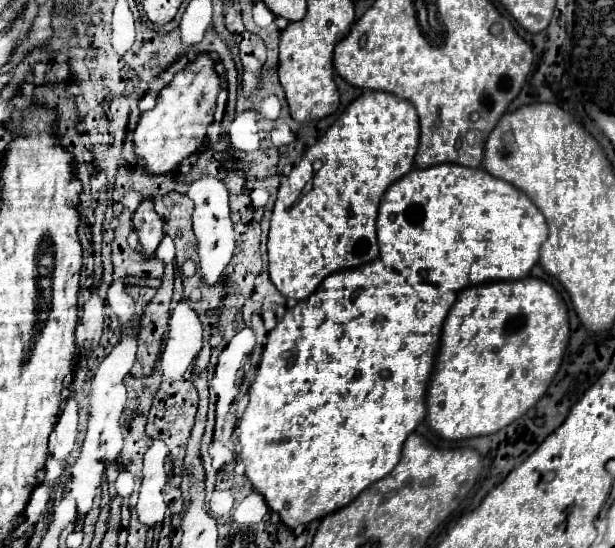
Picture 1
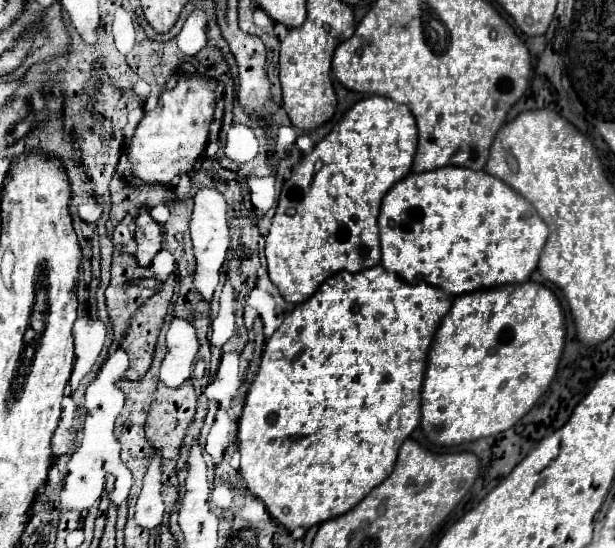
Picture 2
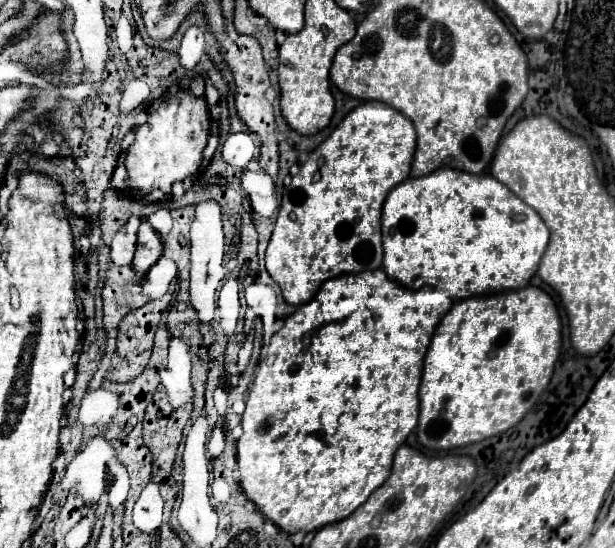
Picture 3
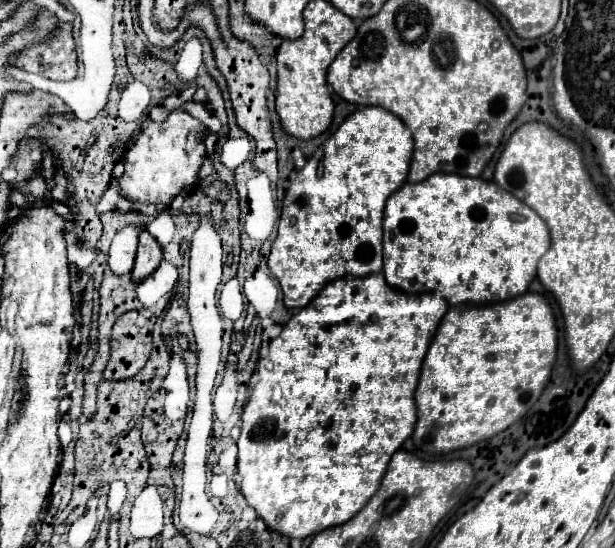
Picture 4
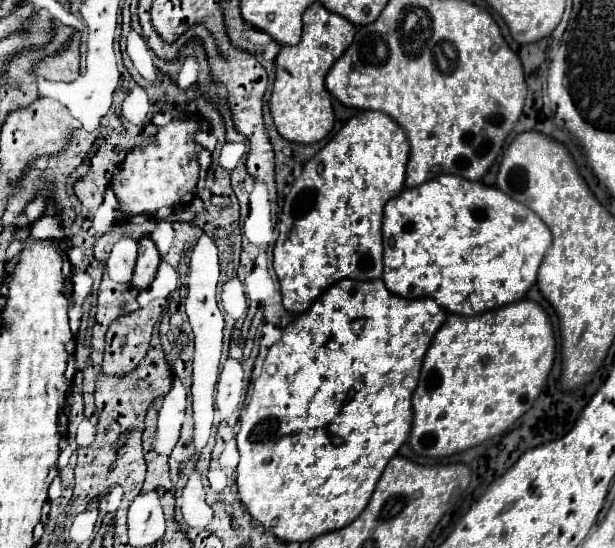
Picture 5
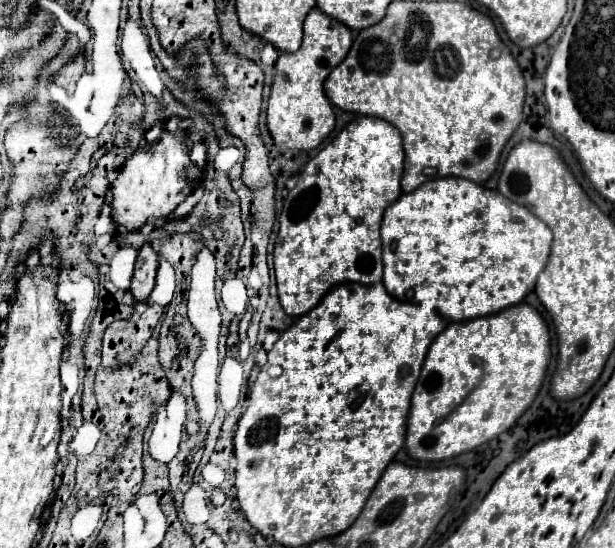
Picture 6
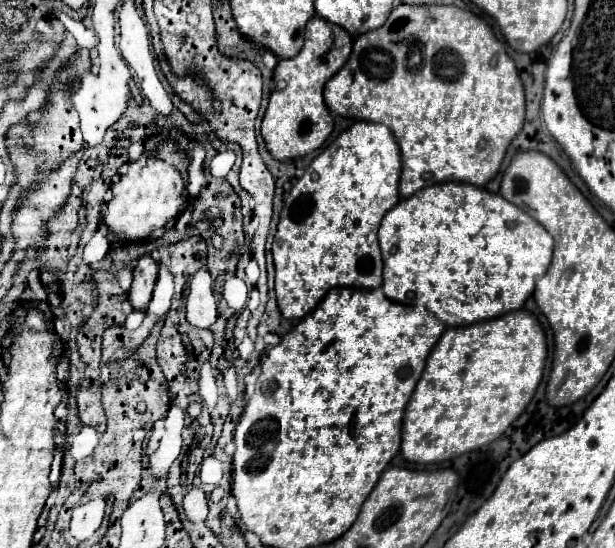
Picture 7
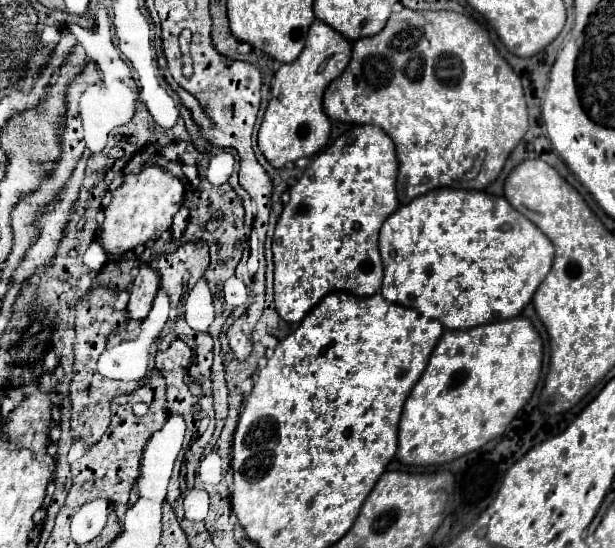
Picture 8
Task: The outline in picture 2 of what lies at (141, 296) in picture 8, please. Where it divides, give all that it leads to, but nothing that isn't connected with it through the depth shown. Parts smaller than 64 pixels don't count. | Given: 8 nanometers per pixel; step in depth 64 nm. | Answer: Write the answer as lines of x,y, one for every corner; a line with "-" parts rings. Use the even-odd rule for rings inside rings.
140,208
138,212
134,238
138,242
138,250
136,250
138,264
150,266
152,258
162,248
162,226
150,216
148,208

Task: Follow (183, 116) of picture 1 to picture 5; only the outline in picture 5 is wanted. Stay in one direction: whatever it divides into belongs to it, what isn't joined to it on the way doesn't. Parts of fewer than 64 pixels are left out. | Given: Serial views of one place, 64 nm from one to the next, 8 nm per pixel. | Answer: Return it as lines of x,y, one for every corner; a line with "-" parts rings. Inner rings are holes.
172,118
170,124
158,126
154,136
146,136
140,146
130,150
122,162
120,174
114,176
112,186
130,216
152,214
160,208
170,208
196,188
198,182
198,154
204,150
194,138
200,132
200,122
190,118

